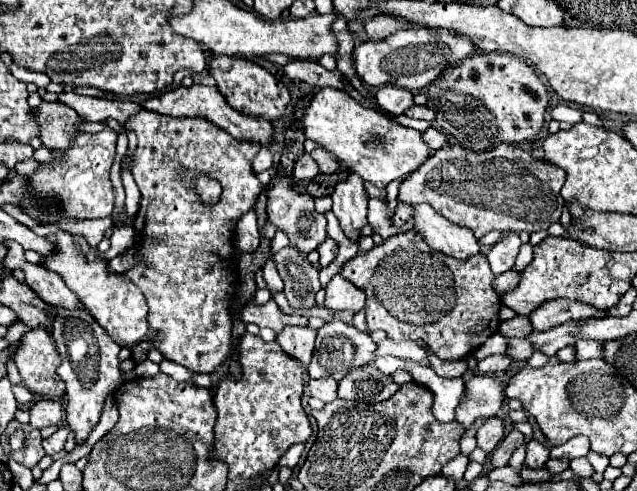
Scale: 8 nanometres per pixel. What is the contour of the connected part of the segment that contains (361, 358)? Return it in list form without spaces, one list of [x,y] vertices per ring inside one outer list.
[[[331,320],[325,322],[323,328],[319,328],[317,334],[317,342],[315,342],[315,352],[313,352],[313,360],[307,368],[309,378],[333,378],[333,380],[341,380],[343,376],[347,376],[353,368],[359,368],[363,364],[373,362],[373,348],[375,342],[371,340],[369,334],[357,332],[353,326],[341,322],[341,320]]]

